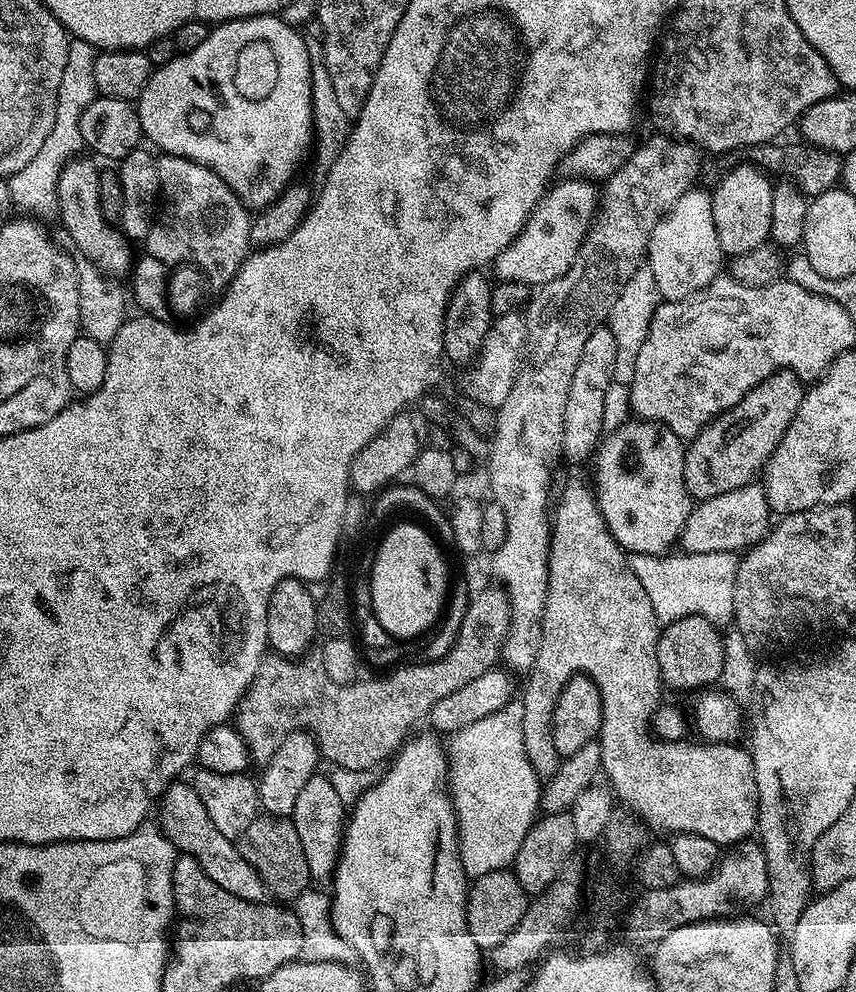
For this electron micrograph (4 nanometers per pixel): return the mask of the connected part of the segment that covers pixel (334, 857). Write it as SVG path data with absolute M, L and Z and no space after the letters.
M314 775L310 782L306 782L306 786L302 786L302 794L298 794L298 802L294 802L290 819L298 830L302 854L306 854L309 877L313 881L327 881L335 872L336 864L340 860L340 845L344 843L343 831L346 827L346 805L342 798L338 798L327 775Z

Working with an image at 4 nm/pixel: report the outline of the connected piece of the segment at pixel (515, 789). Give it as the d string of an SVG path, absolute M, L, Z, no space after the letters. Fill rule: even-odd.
M513 702L508 704L502 711L490 714L490 718L482 718L462 730L451 733L447 741L446 751L448 753L448 790L452 798L452 809L456 811L456 830L460 838L460 857L464 872L470 878L490 874L491 872L503 872L511 869L516 862L516 855L526 838L526 834L533 828L534 821L538 816L540 807L540 793L542 791L541 777L536 775L534 766L530 764L530 758L526 756L526 742L522 734L522 703Z

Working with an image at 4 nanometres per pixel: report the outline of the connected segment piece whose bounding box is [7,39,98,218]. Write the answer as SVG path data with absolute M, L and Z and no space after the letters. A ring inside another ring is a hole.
M73 39L66 50L66 67L62 69L62 82L58 86L58 98L56 99L56 113L54 114L54 126L50 126L50 134L46 134L46 142L38 149L38 154L22 166L12 176L7 177L11 203L21 208L21 213L32 218L55 217L56 187L60 177L60 169L65 163L81 155L80 148L85 147L82 130L79 129L79 120L83 110L98 96L96 83L94 82L94 62L97 49L90 42Z

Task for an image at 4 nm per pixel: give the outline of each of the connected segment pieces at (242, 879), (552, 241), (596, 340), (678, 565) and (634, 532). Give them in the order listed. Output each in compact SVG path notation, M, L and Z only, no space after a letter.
M173 782L168 785L159 805L161 808L158 823L164 831L164 837L176 847L177 853L194 857L198 866L202 866L204 873L214 882L218 882L222 890L230 890L234 898L261 903L266 896L264 883L258 878L250 862L242 858L237 841L226 838L226 834L221 834L214 822L210 822L210 814L206 814L206 806L202 806L202 798L198 798L191 783L180 783Z
M564 178L564 181L553 183L548 191L540 197L536 204L536 209L528 215L528 220L524 224L524 229L498 254L494 261L497 277L500 280L509 280L510 282L522 282L529 286L539 286L549 284L554 278L566 274L566 270L574 262L582 242L588 236L588 231L592 229L593 223L598 211L598 188L593 181L583 178Z
M601 326L586 338L582 346L582 355L574 369L574 378L570 381L570 394L566 398L564 415L564 433L562 434L562 452L572 460L584 460L597 451L602 440L604 428L604 407L608 404L608 387L613 387L614 358L618 354L618 342L607 326Z
M711 552L710 554L669 555L668 569L665 572L636 572L638 582L642 582L642 590L650 598L650 606L654 610L657 621L661 625L673 624L687 616L701 616L710 623L723 626L733 619L732 599L734 598L734 582L736 571L740 565L737 553Z
M639 418L631 421L633 424L624 424L621 428L616 428L612 433L609 431L607 435L603 437L602 443L599 445L598 451L595 453L594 461L596 460L596 484L594 480L594 491L596 494L596 503L600 505L600 513L604 519L604 525L610 530L610 534L620 543L621 548L625 553L633 554L637 552L640 556L656 556L659 552L667 553L668 547L671 544L675 545L680 539L680 533L684 530L684 524L688 520L688 514L692 511L694 504L690 499L686 486L684 485L684 454L686 451L685 445L682 443L679 436L673 434L673 432L665 431L664 437L659 440L656 437L658 432L657 425Z

